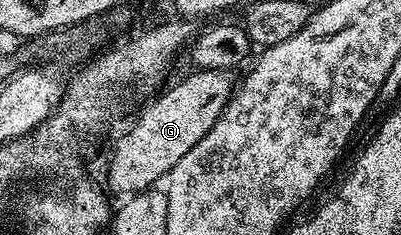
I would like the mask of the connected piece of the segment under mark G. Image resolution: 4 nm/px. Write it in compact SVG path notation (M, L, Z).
M200 69L192 73L194 75L167 88L158 99L151 100L138 113L137 120L114 137L113 148L109 151L110 192L118 191L121 197L130 197L160 184L169 171L179 165L180 159L207 137L211 125L219 121L223 109L233 98L234 76L227 71Z

